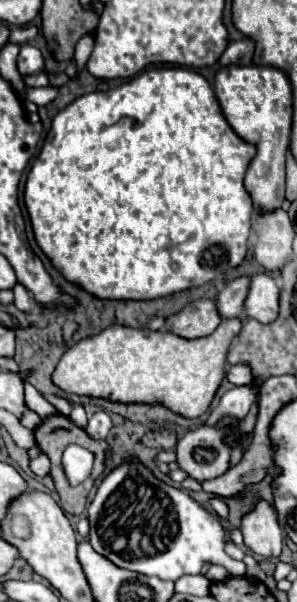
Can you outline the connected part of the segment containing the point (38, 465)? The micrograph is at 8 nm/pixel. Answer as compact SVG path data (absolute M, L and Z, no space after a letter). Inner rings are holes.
M41 454L39 458L35 458L35 460L31 460L31 462L29 462L29 468L33 470L33 474L35 474L35 476L43 478L43 476L47 476L47 474L49 474L49 470L51 470L51 462L49 462L49 458L47 458L45 454Z

